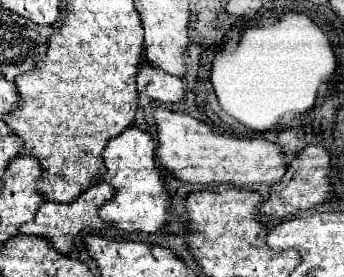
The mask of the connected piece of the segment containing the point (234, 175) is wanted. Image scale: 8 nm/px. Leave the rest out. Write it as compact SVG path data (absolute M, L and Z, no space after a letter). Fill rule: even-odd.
M155 107L157 159L175 179L191 185L273 185L285 175L287 163L281 149L265 139L235 139L209 131L209 127L187 113L175 113L167 107Z

